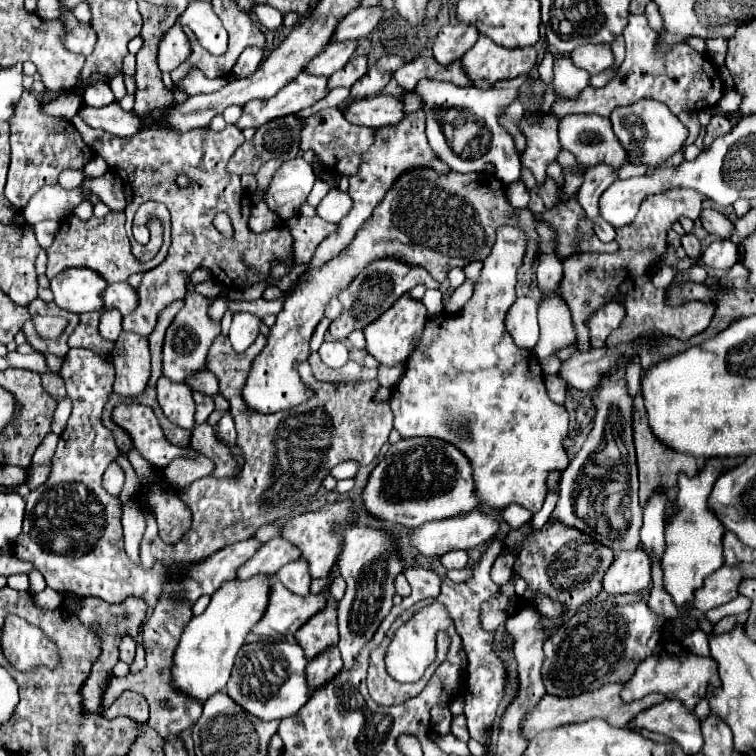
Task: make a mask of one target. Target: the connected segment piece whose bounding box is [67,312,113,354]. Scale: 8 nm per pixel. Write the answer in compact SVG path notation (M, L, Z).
M85 312L85 314L79 314L79 324L77 328L73 330L73 334L69 336L67 344L69 348L89 348L93 352L99 352L99 354L109 354L113 344L111 342L105 342L97 330L99 326L99 312Z

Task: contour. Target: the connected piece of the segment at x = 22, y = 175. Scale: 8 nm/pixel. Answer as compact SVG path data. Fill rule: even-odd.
M31 90L23 92L9 124L11 124L11 166L5 196L15 210L25 208L31 196L39 192L45 184L57 184L61 170L83 168L85 162L93 158L93 150L81 140L75 126L65 118L53 118L41 112L39 98Z

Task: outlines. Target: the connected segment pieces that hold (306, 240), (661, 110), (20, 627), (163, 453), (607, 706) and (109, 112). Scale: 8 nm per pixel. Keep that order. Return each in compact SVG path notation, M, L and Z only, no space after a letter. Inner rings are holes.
M293 216L285 220L285 228L293 236L293 258L295 262L309 262L317 244L329 236L331 232L337 232L337 224L329 224L321 220L319 216L305 218L305 216Z
M637 100L637 104L615 108L611 112L611 122L613 122L615 136L629 152L629 162L649 164L651 168L667 160L673 152L681 150L681 144L687 136L687 128L679 122L679 118L673 116L673 112L669 112L669 108L665 108L665 104L657 100Z
M9 616L5 620L1 646L7 660L21 672L27 672L29 668L39 664L45 664L49 668L55 668L59 664L57 648L53 646L53 642L45 640L43 632L37 626L31 626L15 616Z
M117 404L115 410L113 410L113 420L125 428L129 432L129 436L133 438L133 444L135 444L135 450L147 460L151 462L153 466L157 468L165 468L175 456L187 456L187 450L179 448L179 446L173 446L165 436L163 436L163 430L153 414L153 410L149 406L143 406L143 404Z
M605 684L599 690L585 692L581 696L571 696L571 698L559 698L559 696L545 694L543 700L527 714L527 718L523 722L523 738L531 740L535 734L539 734L543 730L553 730L553 728L559 728L559 726L565 726L565 724L587 722L591 718L603 718L607 724L621 728L629 720L633 720L633 716L637 716L639 712L643 712L645 708L651 708L655 704L665 702L665 696L661 696L661 694L649 694L649 696L645 696L641 700L633 700L633 702L625 704L621 700L621 688L623 688L623 684Z
M117 102L103 106L103 108L81 106L77 116L81 116L91 128L101 128L101 130L115 134L115 136L121 136L121 138L135 136L143 130L139 116L133 110L125 112Z

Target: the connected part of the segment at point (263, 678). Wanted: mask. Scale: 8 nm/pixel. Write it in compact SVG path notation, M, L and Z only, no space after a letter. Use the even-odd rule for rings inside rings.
M281 642L269 644L245 644L235 660L231 678L227 682L227 694L243 706L247 712L261 720L281 720L293 716L309 698L305 682L305 654L297 644L283 642L283 660L281 660Z

